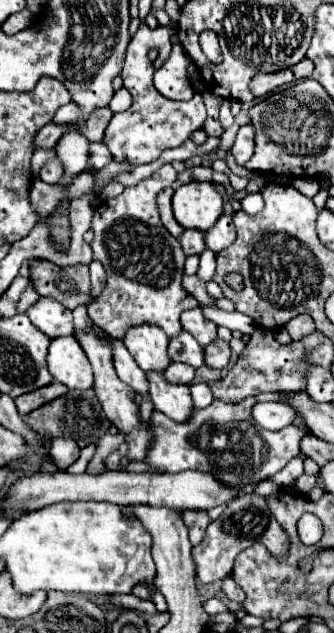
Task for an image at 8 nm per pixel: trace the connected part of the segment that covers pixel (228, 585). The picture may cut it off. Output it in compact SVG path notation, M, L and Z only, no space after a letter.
M228 575L228 579L222 581L222 589L224 589L224 593L232 601L236 601L236 603L242 603L244 601L244 591L238 587L238 583L234 583L234 577L232 575Z

